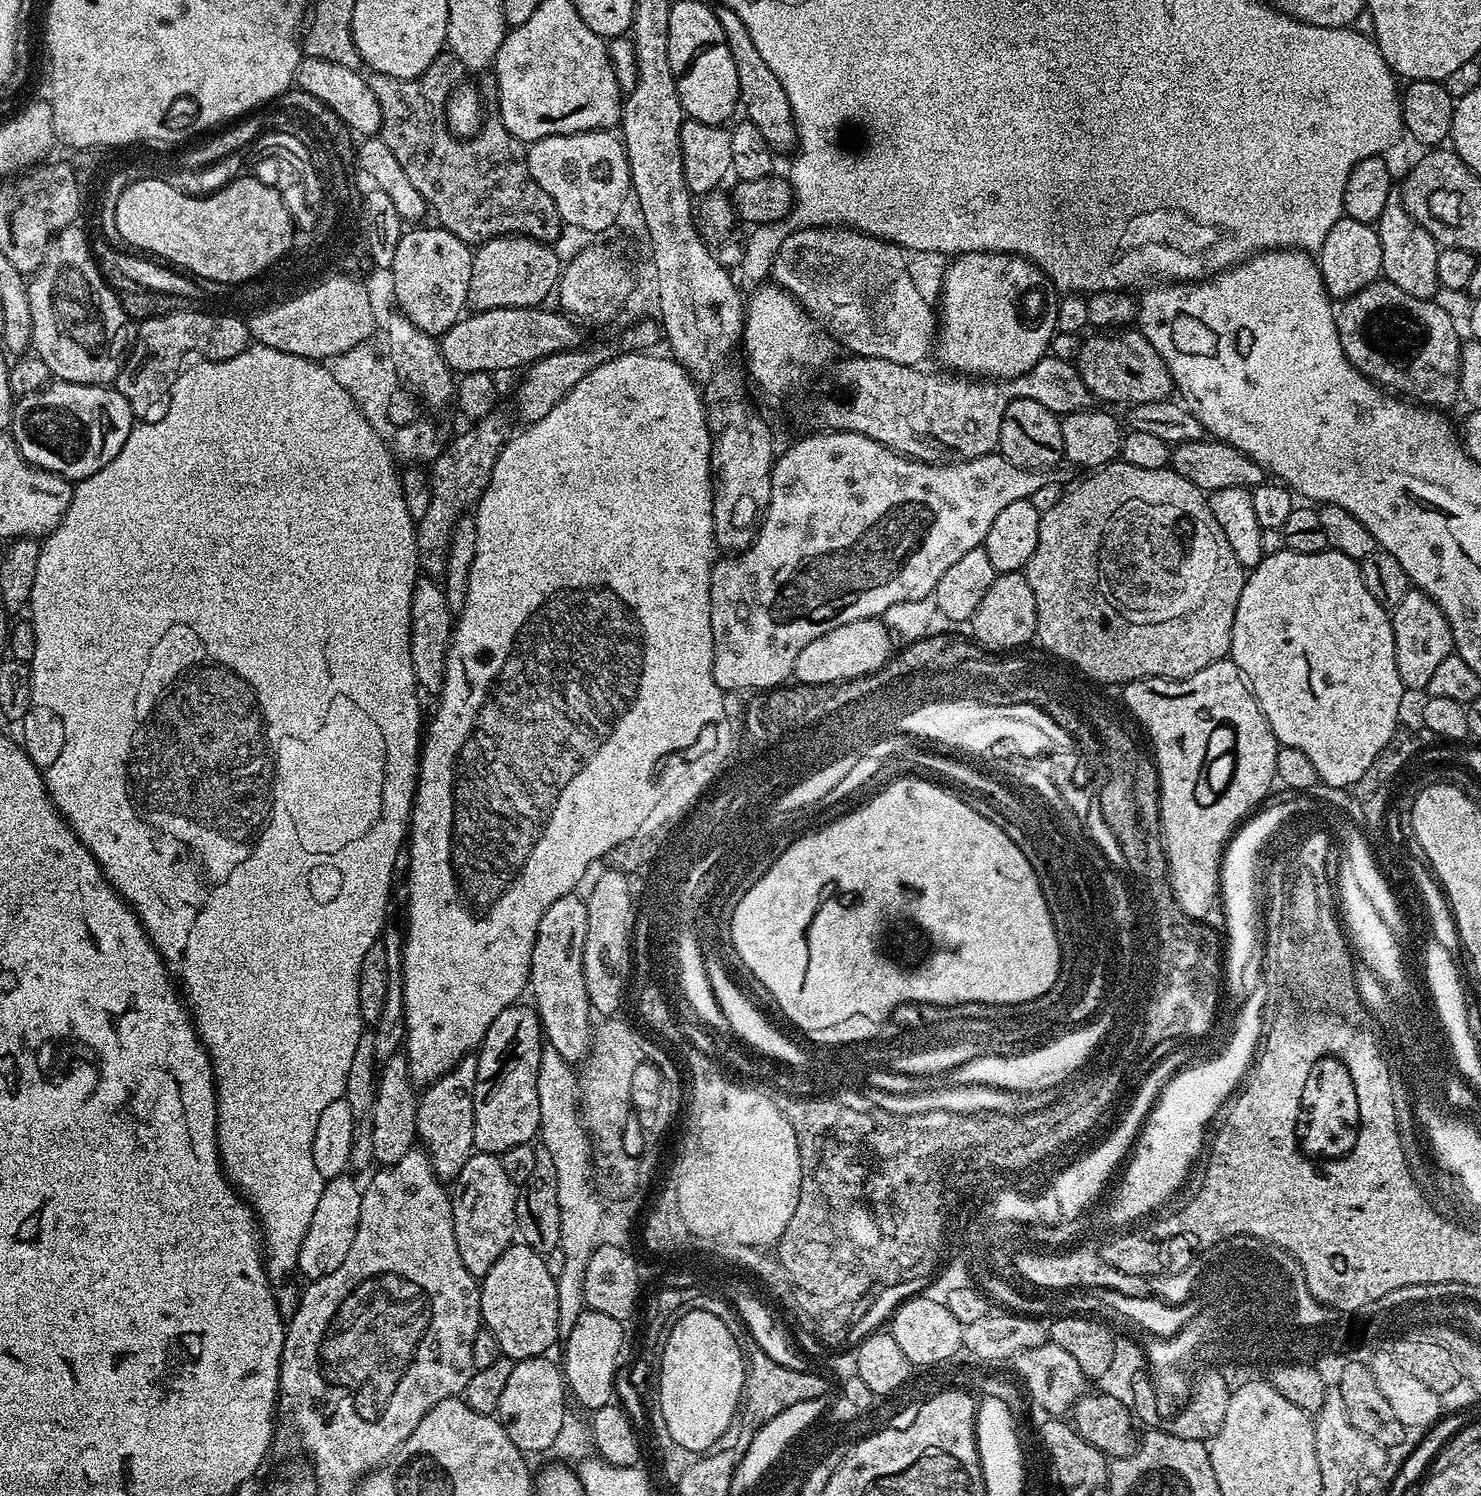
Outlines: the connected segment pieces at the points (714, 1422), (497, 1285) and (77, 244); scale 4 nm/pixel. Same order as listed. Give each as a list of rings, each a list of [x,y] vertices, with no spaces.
[[[694,1311],[667,1329],[660,1401],[666,1432],[680,1447],[703,1454],[723,1440],[744,1392],[745,1362],[738,1342],[714,1314]]]
[[[523,1242],[511,1244],[479,1281],[483,1327],[498,1338],[501,1353],[512,1361],[545,1355],[556,1335],[561,1335],[556,1282],[557,1277],[546,1270],[544,1256]]]
[[[69,226],[56,233],[44,251],[44,260],[27,281],[32,323],[31,347],[46,362],[49,373],[66,384],[111,385],[124,365],[130,347],[130,318],[120,305],[120,297],[112,291],[109,281],[96,269],[96,260],[88,249],[88,236],[80,226]]]

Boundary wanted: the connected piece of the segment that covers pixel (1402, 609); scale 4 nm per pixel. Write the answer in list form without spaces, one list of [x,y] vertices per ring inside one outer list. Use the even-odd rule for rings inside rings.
[[[1410,590],[1396,608],[1391,609],[1394,630],[1394,658],[1398,662],[1398,674],[1405,689],[1427,689],[1434,669],[1442,663],[1442,658],[1453,655],[1452,631],[1446,622],[1444,612],[1427,594]]]

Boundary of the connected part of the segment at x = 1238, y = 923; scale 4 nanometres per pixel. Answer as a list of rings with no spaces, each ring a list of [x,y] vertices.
[[[1278,800],[1278,808],[1272,808],[1264,814],[1258,810],[1238,828],[1225,848],[1220,865],[1220,902],[1225,915],[1224,930],[1232,930],[1232,935],[1226,938],[1226,962],[1246,962],[1254,928],[1248,928],[1248,862],[1254,860],[1256,850],[1266,840],[1266,836],[1276,828],[1280,820],[1288,814],[1288,805],[1284,800]]]

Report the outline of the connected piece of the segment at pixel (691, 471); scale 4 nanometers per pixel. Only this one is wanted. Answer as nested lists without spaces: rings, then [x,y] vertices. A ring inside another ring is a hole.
[[[620,352],[620,353],[619,353],[619,354],[617,354],[617,355],[615,355],[615,356],[613,356],[613,357],[612,357],[612,359],[610,359],[610,360],[608,360],[608,361],[607,361],[607,362],[606,362],[606,363],[605,363],[605,364],[603,364],[603,365],[602,365],[602,366],[598,366],[598,367],[597,367],[597,368],[595,368],[595,369],[594,369],[594,370],[590,370],[590,374],[586,374],[586,378],[582,378],[582,382],[578,382],[578,386],[574,386],[574,390],[570,390],[570,394],[566,394],[566,398],[562,398],[562,402],[558,402],[558,406],[554,406],[554,410],[550,410],[550,414],[546,414],[546,418],[542,418],[542,419],[541,419],[541,420],[539,420],[539,421],[538,421],[538,423],[537,423],[537,424],[530,424],[530,425],[527,425],[527,427],[525,427],[525,428],[524,428],[524,429],[523,429],[523,430],[520,430],[520,431],[524,431],[524,432],[520,432],[520,433],[518,433],[518,434],[517,434],[517,436],[516,436],[516,433],[515,433],[515,435],[513,435],[513,436],[512,436],[512,437],[511,437],[511,439],[509,439],[509,441],[508,441],[508,443],[507,443],[507,444],[505,444],[505,446],[504,446],[504,448],[503,448],[503,450],[502,450],[502,451],[500,451],[500,456],[499,456],[499,458],[497,458],[497,459],[496,459],[496,461],[495,461],[495,462],[494,462],[494,470],[493,470],[493,471],[492,471],[492,473],[491,473],[491,474],[490,474],[490,482],[489,482],[489,483],[488,483],[488,484],[487,484],[487,485],[486,485],[486,486],[485,486],[485,487],[484,487],[484,493],[482,493],[482,495],[481,495],[481,496],[480,496],[480,498],[479,498],[479,500],[477,500],[477,501],[476,501],[476,503],[475,503],[475,505],[474,505],[474,519],[475,519],[475,522],[476,522],[476,533],[477,533],[477,534],[478,534],[478,550],[477,550],[477,551],[476,551],[476,553],[475,553],[475,554],[474,554],[474,562],[473,562],[473,563],[472,563],[472,565],[471,565],[471,566],[470,566],[470,578],[469,578],[469,579],[468,579],[468,589],[467,589],[467,590],[466,590],[466,602],[465,602],[465,603],[464,603],[464,608],[463,608],[463,609],[462,609],[462,611],[460,611],[460,612],[459,612],[459,614],[458,614],[458,615],[457,615],[457,616],[456,616],[456,617],[455,617],[455,620],[454,620],[454,631],[453,631],[453,633],[452,633],[452,636],[451,636],[451,644],[450,644],[450,645],[449,645],[449,647],[448,647],[448,652],[447,652],[447,656],[446,656],[446,658],[445,658],[445,678],[444,678],[444,686],[443,686],[443,688],[442,688],[442,689],[441,689],[441,690],[440,690],[440,691],[439,691],[439,693],[438,693],[438,699],[440,699],[440,705],[438,705],[438,706],[437,706],[437,708],[436,708],[436,713],[434,713],[434,714],[433,714],[433,716],[432,716],[432,721],[430,721],[430,722],[429,722],[429,724],[428,724],[428,721],[427,721],[427,724],[426,724],[426,731],[425,731],[425,732],[424,732],[424,733],[423,733],[423,736],[422,736],[422,747],[421,747],[421,749],[420,749],[420,770],[419,770],[419,773],[418,773],[418,775],[417,775],[417,777],[416,777],[416,787],[415,787],[415,789],[414,789],[414,799],[413,799],[413,802],[412,802],[412,811],[411,811],[411,813],[410,813],[410,831],[409,831],[409,832],[408,832],[408,833],[407,833],[407,836],[406,836],[406,857],[407,857],[407,867],[406,867],[406,874],[408,874],[408,926],[407,926],[407,925],[406,925],[406,931],[405,931],[405,932],[404,932],[404,990],[405,990],[405,1012],[404,1012],[404,1020],[405,1020],[405,1030],[404,1030],[404,1040],[403,1040],[403,1047],[402,1047],[402,1052],[403,1052],[403,1055],[405,1055],[405,1056],[407,1056],[407,1058],[408,1058],[408,1065],[409,1065],[409,1066],[410,1066],[410,1078],[411,1078],[411,1079],[412,1079],[412,1083],[413,1083],[413,1084],[415,1084],[415,1085],[417,1085],[417,1086],[427,1086],[427,1085],[430,1085],[430,1084],[433,1084],[433,1082],[435,1082],[435,1080],[437,1080],[437,1079],[438,1079],[438,1077],[439,1077],[439,1076],[441,1076],[441,1075],[442,1075],[442,1074],[446,1074],[446,1073],[447,1073],[447,1072],[448,1072],[448,1071],[450,1071],[450,1070],[451,1070],[451,1069],[452,1069],[452,1067],[454,1067],[454,1065],[455,1065],[455,1064],[457,1064],[457,1063],[458,1063],[458,1062],[459,1062],[459,1061],[460,1061],[460,1060],[461,1060],[461,1058],[462,1058],[462,1057],[464,1057],[464,1056],[466,1056],[466,1055],[469,1055],[469,1053],[471,1053],[471,1052],[472,1052],[472,1051],[473,1051],[473,1050],[476,1050],[476,1049],[479,1049],[479,1047],[480,1047],[480,1044],[481,1044],[481,1042],[483,1042],[483,1041],[484,1041],[484,1035],[485,1035],[485,1034],[486,1034],[486,1030],[487,1030],[487,1029],[488,1029],[488,1027],[489,1027],[489,1026],[490,1026],[490,1022],[494,1022],[494,1018],[498,1018],[498,1014],[502,1014],[502,1010],[506,1010],[506,1009],[507,1009],[507,1008],[508,1008],[508,1007],[509,1007],[509,1006],[511,1006],[511,1005],[512,1005],[512,1004],[514,1004],[514,1003],[517,1003],[517,1001],[519,1001],[519,1000],[520,1000],[520,999],[521,999],[521,997],[523,997],[523,996],[520,996],[520,995],[522,995],[522,994],[523,994],[523,992],[524,992],[524,995],[525,995],[525,992],[526,992],[526,989],[527,989],[527,988],[528,988],[528,975],[529,975],[529,974],[530,974],[530,962],[531,962],[531,961],[532,961],[532,955],[533,955],[533,954],[534,954],[534,938],[535,938],[535,937],[536,937],[536,935],[537,935],[537,934],[538,934],[538,922],[542,922],[542,914],[546,914],[546,910],[550,910],[550,906],[554,906],[554,902],[558,902],[558,898],[562,898],[562,897],[563,897],[563,896],[570,896],[570,895],[573,895],[573,893],[575,893],[575,890],[576,890],[576,887],[577,887],[577,886],[578,886],[578,882],[579,882],[579,881],[580,881],[580,879],[581,879],[581,878],[582,878],[582,874],[586,874],[586,866],[590,866],[590,862],[594,862],[594,861],[595,861],[595,860],[598,860],[598,859],[601,859],[601,858],[604,858],[604,857],[607,857],[607,855],[608,855],[608,854],[607,854],[607,853],[606,853],[606,851],[605,851],[605,850],[604,850],[604,848],[608,848],[608,844],[616,844],[616,840],[624,840],[624,836],[628,836],[628,832],[636,832],[636,824],[640,824],[640,820],[644,820],[644,816],[648,816],[648,811],[650,811],[650,809],[651,809],[651,808],[652,808],[652,804],[653,804],[653,803],[654,803],[654,794],[653,794],[653,793],[652,793],[652,791],[650,791],[650,786],[649,786],[649,785],[648,785],[648,772],[649,772],[649,771],[650,771],[650,770],[651,770],[651,769],[652,769],[652,760],[656,760],[656,756],[664,756],[664,755],[665,755],[665,754],[667,754],[667,753],[668,753],[668,751],[669,751],[669,750],[670,750],[670,749],[672,749],[672,748],[677,748],[677,749],[679,749],[679,748],[680,748],[680,744],[688,744],[688,740],[692,740],[692,736],[696,736],[696,732],[700,732],[700,731],[702,731],[702,730],[703,730],[703,729],[704,729],[704,728],[708,728],[708,727],[709,727],[709,726],[712,726],[712,723],[714,723],[714,722],[715,722],[715,720],[716,720],[716,723],[717,723],[717,722],[720,722],[720,721],[723,721],[723,719],[724,719],[724,707],[725,707],[725,705],[724,705],[724,704],[723,704],[723,702],[722,702],[722,701],[720,701],[720,691],[721,691],[721,688],[720,688],[720,687],[719,687],[719,686],[717,686],[717,684],[716,684],[716,683],[715,683],[715,682],[714,682],[714,674],[713,674],[713,673],[712,673],[712,663],[713,663],[713,662],[714,662],[714,634],[713,634],[713,633],[712,633],[712,627],[711,627],[711,626],[710,626],[710,582],[711,582],[711,581],[712,581],[712,565],[713,565],[713,564],[715,564],[715,563],[716,563],[716,561],[717,561],[717,559],[718,559],[718,545],[717,545],[717,543],[716,543],[716,535],[715,535],[715,534],[714,534],[714,518],[713,518],[713,517],[712,517],[712,431],[710,431],[710,429],[709,429],[709,428],[708,428],[708,413],[707,413],[707,411],[706,411],[706,409],[705,409],[705,407],[704,407],[704,398],[703,398],[703,395],[702,395],[702,392],[701,392],[701,389],[700,389],[700,388],[699,388],[699,387],[698,387],[698,385],[697,385],[697,383],[696,383],[696,381],[695,381],[695,380],[693,380],[693,379],[692,379],[692,375],[691,375],[691,374],[690,374],[690,373],[689,373],[689,372],[688,372],[688,371],[687,371],[687,370],[686,370],[686,369],[684,369],[684,367],[682,367],[682,366],[681,366],[681,365],[680,365],[680,364],[679,364],[679,363],[678,363],[678,361],[676,361],[676,360],[674,360],[674,359],[671,359],[671,358],[669,358],[669,357],[668,357],[668,356],[667,356],[667,355],[664,355],[664,356],[665,356],[665,357],[664,357],[664,356],[652,356],[652,355],[656,355],[656,354],[649,354],[649,353],[648,353],[648,352]]]

